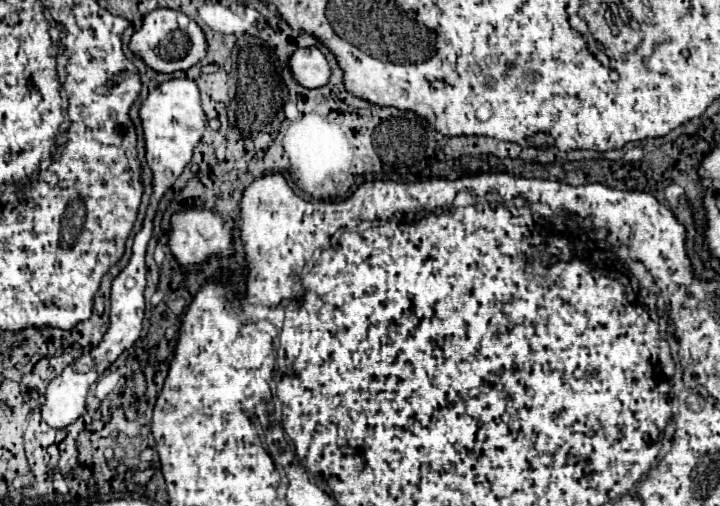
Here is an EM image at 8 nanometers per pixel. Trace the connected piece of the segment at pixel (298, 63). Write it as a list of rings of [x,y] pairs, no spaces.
[[[298,48],[290,56],[290,68],[302,88],[320,88],[330,78],[330,66],[318,48]]]

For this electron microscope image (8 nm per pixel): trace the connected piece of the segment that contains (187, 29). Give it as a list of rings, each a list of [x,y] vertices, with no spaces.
[[[158,8],[144,16],[142,28],[134,32],[130,40],[130,50],[136,58],[144,60],[148,68],[160,74],[172,74],[178,70],[188,70],[194,66],[204,54],[206,54],[206,40],[200,26],[188,18],[184,12],[170,10],[170,8]]]

